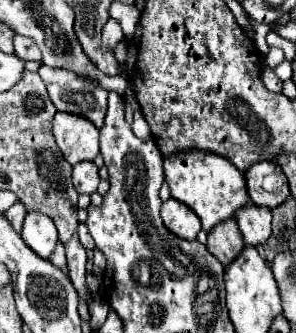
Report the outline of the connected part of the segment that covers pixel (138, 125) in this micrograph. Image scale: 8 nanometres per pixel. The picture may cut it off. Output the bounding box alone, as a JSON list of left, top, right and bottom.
[131,111,151,141]

